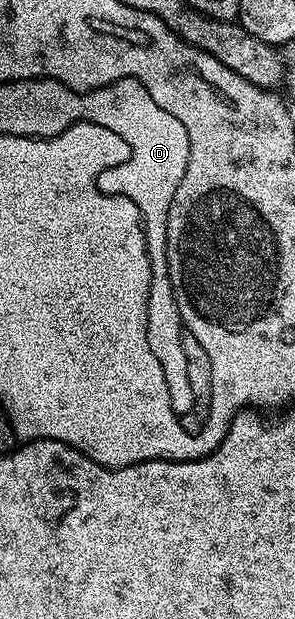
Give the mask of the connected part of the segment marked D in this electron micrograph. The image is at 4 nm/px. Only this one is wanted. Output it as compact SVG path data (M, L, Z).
M36 78L32 84L32 96L42 96L42 110L48 108L48 138L53 138L61 130L76 122L102 124L102 128L112 128L126 144L130 144L130 160L102 172L96 177L96 187L103 194L126 196L134 200L144 225L146 248L150 256L150 300L146 304L146 340L158 368L162 368L162 380L170 395L170 408L176 414L191 412L194 408L195 385L189 383L183 339L185 328L180 321L178 300L174 300L174 284L168 274L166 260L166 220L170 216L170 204L174 204L174 192L186 176L186 164L190 160L190 136L178 116L170 116L166 108L158 108L150 92L138 80L123 78L97 90L81 92L63 86L52 78Z

